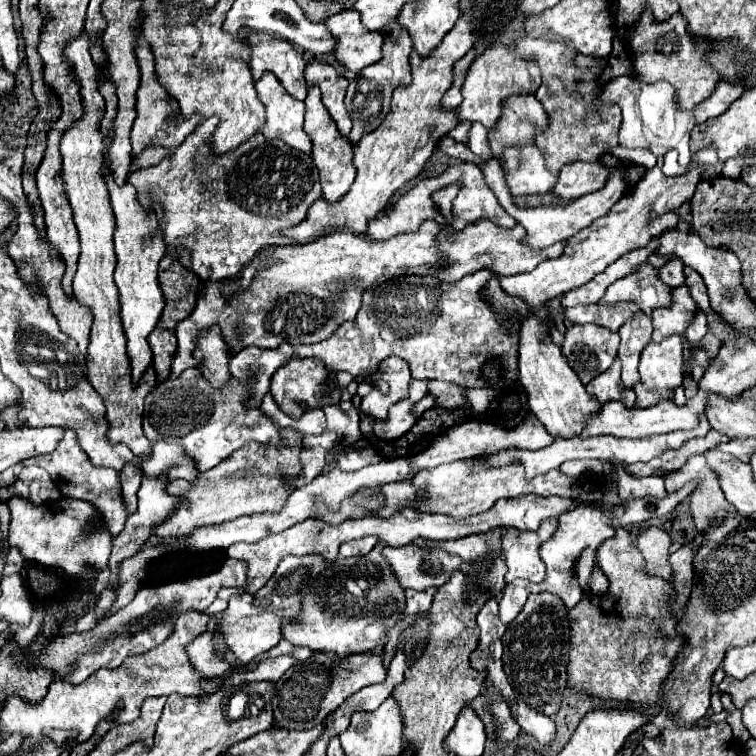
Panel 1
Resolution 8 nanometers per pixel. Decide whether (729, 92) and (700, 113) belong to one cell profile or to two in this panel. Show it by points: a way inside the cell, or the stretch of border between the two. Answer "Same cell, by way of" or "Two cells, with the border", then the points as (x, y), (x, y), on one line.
Same cell, by way of (713, 105)

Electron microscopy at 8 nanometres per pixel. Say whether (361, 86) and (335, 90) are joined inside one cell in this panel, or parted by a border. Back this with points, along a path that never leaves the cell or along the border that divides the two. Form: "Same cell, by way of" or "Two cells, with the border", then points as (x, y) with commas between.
Two cells, with the border (348, 137), (352, 128), (352, 120), (348, 108), (345, 104), (345, 96), (350, 81)

